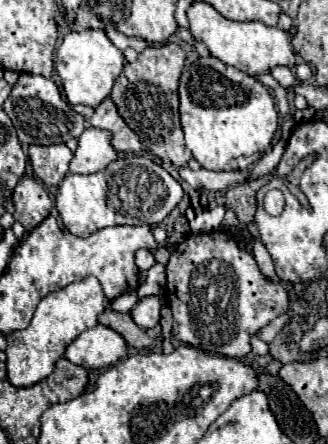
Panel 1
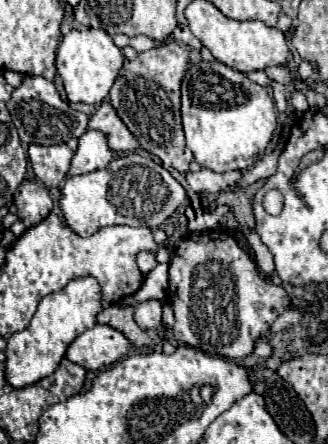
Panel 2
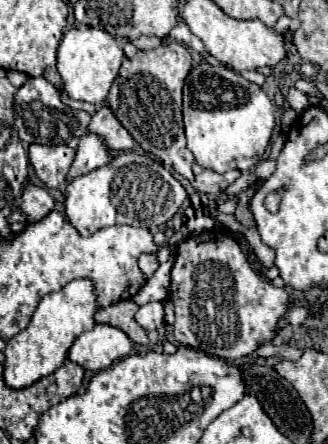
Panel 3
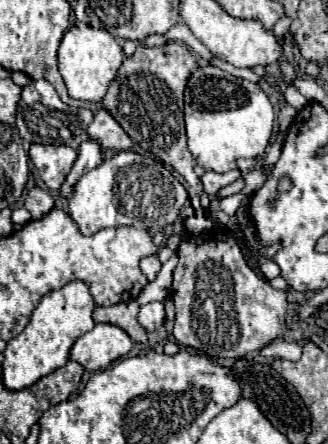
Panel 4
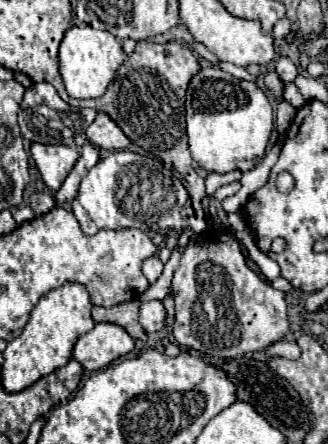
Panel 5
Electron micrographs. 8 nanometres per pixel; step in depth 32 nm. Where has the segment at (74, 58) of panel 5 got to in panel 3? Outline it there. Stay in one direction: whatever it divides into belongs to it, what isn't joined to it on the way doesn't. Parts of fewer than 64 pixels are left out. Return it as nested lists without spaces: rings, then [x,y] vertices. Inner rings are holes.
[[[88,26],[72,28],[64,34],[58,46],[58,72],[64,80],[68,96],[92,104],[104,102],[114,78],[118,76],[122,60],[124,50],[118,46],[116,38],[102,28],[88,28]]]

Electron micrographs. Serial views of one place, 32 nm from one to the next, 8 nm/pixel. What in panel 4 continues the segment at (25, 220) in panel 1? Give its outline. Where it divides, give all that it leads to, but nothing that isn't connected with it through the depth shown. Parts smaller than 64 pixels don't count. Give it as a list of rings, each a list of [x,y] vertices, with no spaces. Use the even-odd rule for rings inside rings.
[[[32,188],[32,190],[28,190],[28,194],[26,194],[24,206],[30,210],[32,218],[38,220],[38,218],[42,218],[44,214],[48,214],[48,212],[52,210],[54,198],[52,198],[46,190],[42,190],[42,188]]]

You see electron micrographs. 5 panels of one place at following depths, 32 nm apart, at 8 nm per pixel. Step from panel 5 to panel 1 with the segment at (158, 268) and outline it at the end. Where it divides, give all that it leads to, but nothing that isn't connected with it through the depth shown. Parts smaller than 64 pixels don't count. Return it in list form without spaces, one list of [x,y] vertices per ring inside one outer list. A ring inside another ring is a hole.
[[[140,250],[140,252],[136,252],[136,264],[138,264],[138,268],[140,270],[150,270],[154,264],[156,264],[156,260],[154,260],[154,256],[152,256],[152,252],[148,252],[148,250]]]

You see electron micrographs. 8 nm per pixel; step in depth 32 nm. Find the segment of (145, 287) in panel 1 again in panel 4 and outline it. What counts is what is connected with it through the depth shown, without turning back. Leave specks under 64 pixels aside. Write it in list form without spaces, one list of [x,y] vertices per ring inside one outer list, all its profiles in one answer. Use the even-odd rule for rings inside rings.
[[[174,252],[174,254],[170,256],[170,260],[162,266],[160,276],[158,276],[154,282],[150,282],[150,284],[140,292],[140,296],[138,296],[136,300],[138,300],[140,304],[148,304],[148,302],[152,302],[152,300],[160,300],[160,302],[164,302],[164,300],[168,298],[168,292],[170,292],[172,272],[174,272],[176,264],[178,264],[178,254]]]

